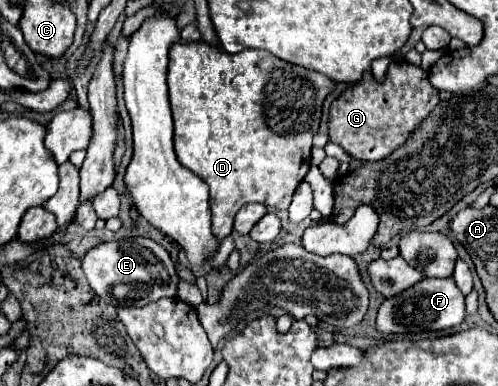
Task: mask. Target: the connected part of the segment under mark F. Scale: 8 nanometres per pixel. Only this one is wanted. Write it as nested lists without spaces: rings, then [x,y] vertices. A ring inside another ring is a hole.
[[[425,277],[409,291],[403,291],[393,299],[383,301],[377,315],[377,329],[381,333],[423,333],[455,327],[463,319],[465,319],[465,295],[459,291],[453,277],[447,279]]]

